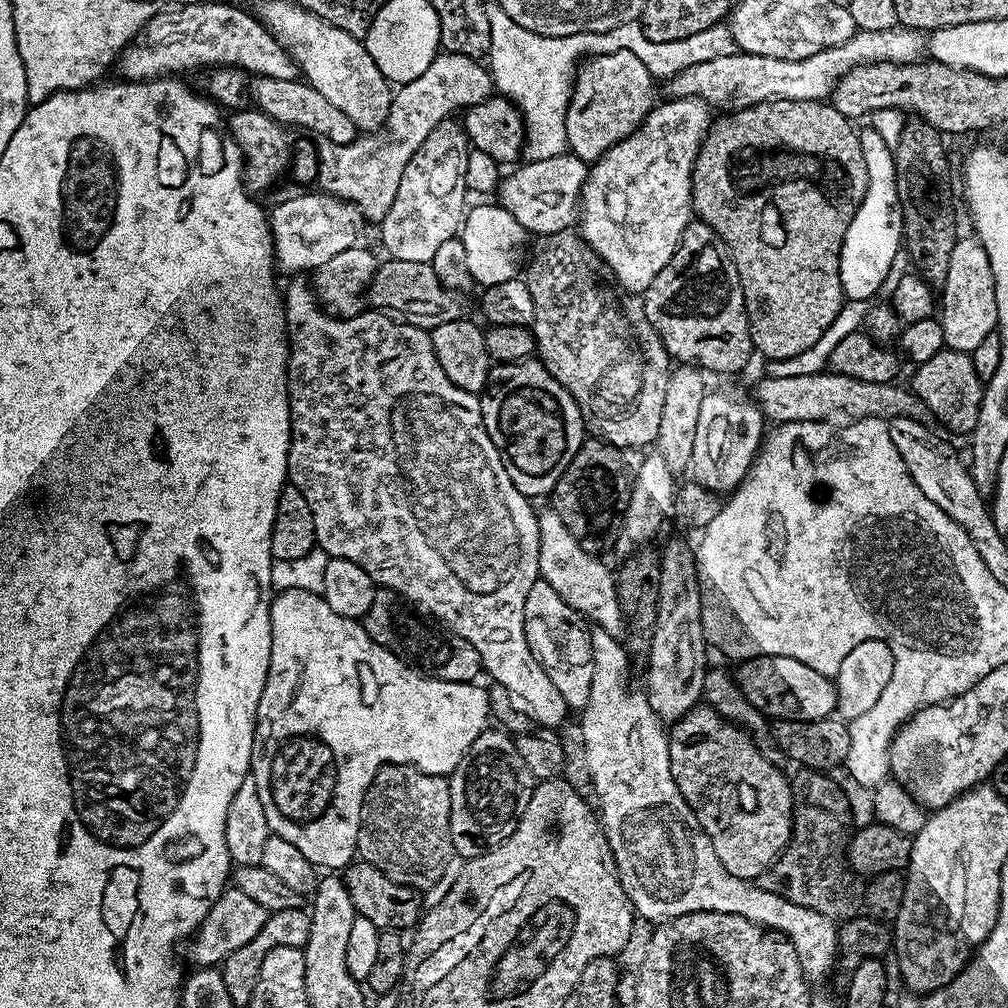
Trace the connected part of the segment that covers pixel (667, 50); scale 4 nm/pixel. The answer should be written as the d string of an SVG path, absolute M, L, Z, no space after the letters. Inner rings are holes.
M495 2L488 4L488 17L490 51L486 60L490 65L492 82L495 91L501 97L511 100L520 110L526 129L526 143L522 152L529 161L554 158L569 151L566 134L568 104L572 100L578 65L585 58L595 58L618 50L630 50L630 54L638 54L638 58L646 62L646 66L652 70L653 77L671 78L690 66L710 62L710 58L722 58L726 54L739 51L731 27L724 22L710 26L698 34L690 34L690 38L678 38L674 42L654 42L646 38L643 27L636 22L623 24L609 32L543 36L518 26L518 22L514 22L514 18L510 18L510 14L506 14L506 10L502 10Z

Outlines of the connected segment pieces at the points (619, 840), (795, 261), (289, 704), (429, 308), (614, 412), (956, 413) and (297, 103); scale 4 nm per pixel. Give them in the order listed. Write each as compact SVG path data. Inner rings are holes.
M593 627L590 632L592 642L592 677L590 678L590 698L582 710L578 723L582 738L586 742L586 762L590 762L592 790L600 795L598 819L608 842L611 863L620 878L620 884L628 896L628 902L637 913L648 920L663 922L675 916L685 916L691 912L721 912L738 914L761 928L772 928L781 932L798 950L798 960L805 977L809 981L820 980L832 967L838 964L839 938L837 921L826 918L818 910L790 902L770 890L762 890L759 883L743 880L726 870L714 854L710 838L702 830L696 813L685 802L670 766L668 732L656 711L650 706L647 691L632 688L628 677L630 654L617 637L606 634L606 630Z
M767 100L761 104L740 106L737 112L724 116L709 127L700 153L696 155L696 166L692 171L692 210L699 219L711 226L722 238L732 255L738 278L742 282L744 309L748 315L752 347L768 360L792 360L803 352L808 352L828 332L828 327L840 316L846 305L844 287L840 277L840 255L850 222L857 206L868 189L866 158L862 150L860 132L849 117L842 115L831 102L819 100Z
M306 590L277 591L272 597L272 603L268 606L268 613L270 614L270 634L272 635L272 641L270 642L270 666L268 667L266 686L262 690L262 698L258 702L258 710L256 711L256 733L254 734L254 742L252 743L252 766L250 775L254 778L254 782L258 786L258 798L262 798L262 810L266 813L269 833L278 838L286 838L286 842L290 842L297 850L302 850L302 854L306 854L306 858L311 864L316 865L317 869L343 870L347 868L349 864L353 863L354 857L357 855L356 843L358 842L358 830L360 829L360 819L362 818L364 795L369 786L371 786L372 780L376 777L377 770L383 768L386 764L413 764L415 768L431 776L443 776L445 778L451 776L453 770L458 766L458 762L462 762L466 750L470 750L474 738L478 738L489 727L490 713L488 710L488 693L483 687L480 689L478 686L479 683L476 682L465 682L459 678L441 680L435 675L432 675L433 677L424 676L428 674L405 664L399 656L396 656L393 652L386 650L382 646L378 646L378 642L374 642L370 638L370 634L366 634L366 630L360 620L351 620L342 614L334 614L334 610L330 610L330 606L325 602L323 595L319 592L307 592Z
M391 258L385 261L385 264L383 261L377 267L372 279L370 304L373 309L387 310L399 317L403 323L425 330L442 326L442 322L461 319L460 304L456 301L459 299L438 280L438 274L434 274L431 264L402 262Z
M576 230L536 236L526 260L526 279L530 294L534 294L534 322L530 327L536 336L538 359L574 398L585 429L619 448L644 450L647 444L655 445L658 426L662 426L670 357L658 330L646 318L643 299L619 284L610 266Z
M945 350L934 354L930 362L915 365L911 391L952 432L971 434L978 422L978 410L982 406L985 385L974 370L974 362L967 352Z
M256 76L250 84L250 96L254 99L255 107L259 108L270 118L277 120L285 126L304 127L306 131L312 132L313 137L328 136L336 144L349 144L356 139L358 129L356 124L333 106L326 97L318 94L318 90L311 88L303 79L287 80L286 78L270 78L269 76Z

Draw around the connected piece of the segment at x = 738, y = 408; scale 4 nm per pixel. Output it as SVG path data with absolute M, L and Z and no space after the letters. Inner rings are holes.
M709 391L702 402L702 410L698 410L698 430L694 430L694 454L690 465L691 479L714 493L731 494L736 491L752 469L766 435L766 417L760 405L748 400L731 396L728 392Z

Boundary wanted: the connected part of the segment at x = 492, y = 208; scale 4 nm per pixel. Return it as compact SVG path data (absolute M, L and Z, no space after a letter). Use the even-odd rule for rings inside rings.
M499 203L476 204L473 208L471 205L467 209L458 239L466 246L466 262L470 265L472 279L477 285L487 286L515 280L521 275L530 236L518 218L501 208Z

